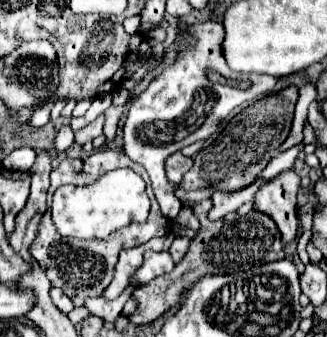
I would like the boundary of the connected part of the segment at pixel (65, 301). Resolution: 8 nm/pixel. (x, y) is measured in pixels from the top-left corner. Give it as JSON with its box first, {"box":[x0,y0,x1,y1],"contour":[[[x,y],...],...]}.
{"box":[50,288,74,314],"contour":[[[52,288],[52,290],[50,290],[50,298],[52,298],[54,306],[56,306],[58,310],[62,310],[64,314],[68,314],[68,312],[74,308],[72,300],[70,300],[66,294],[62,294],[62,290],[56,290],[56,288]]]}

